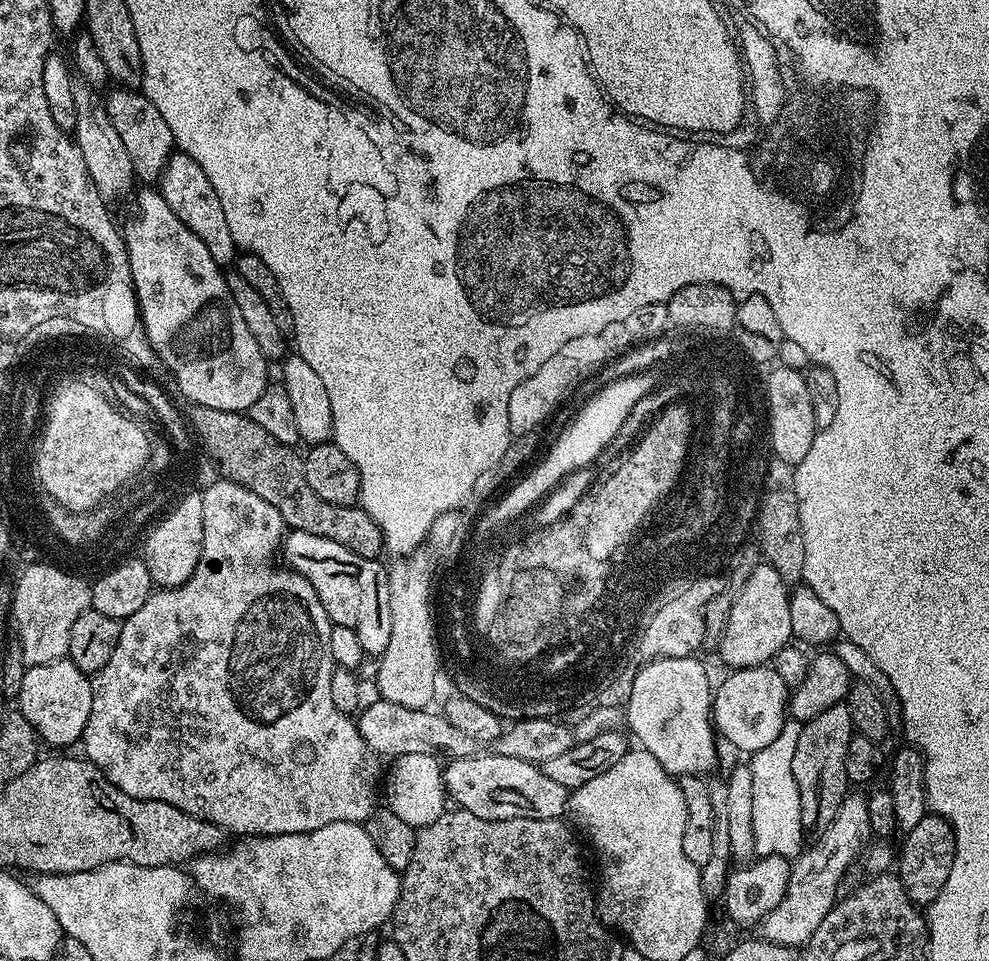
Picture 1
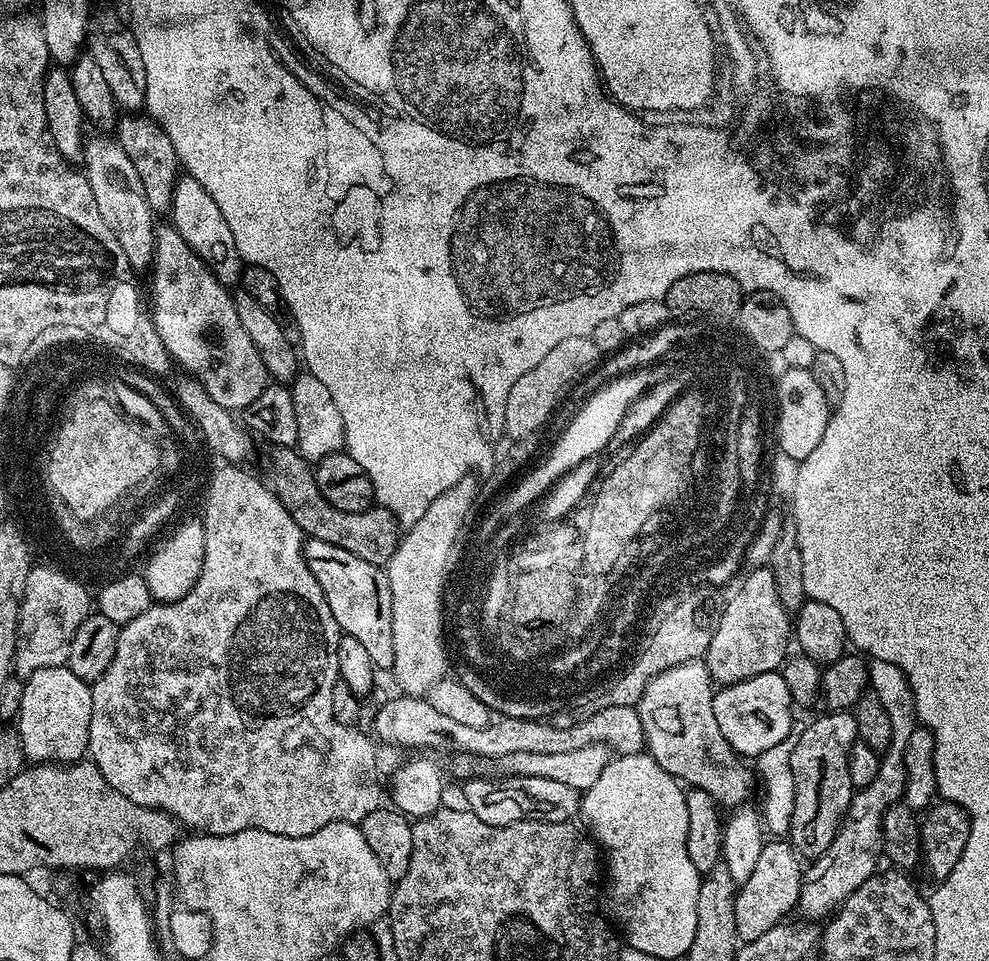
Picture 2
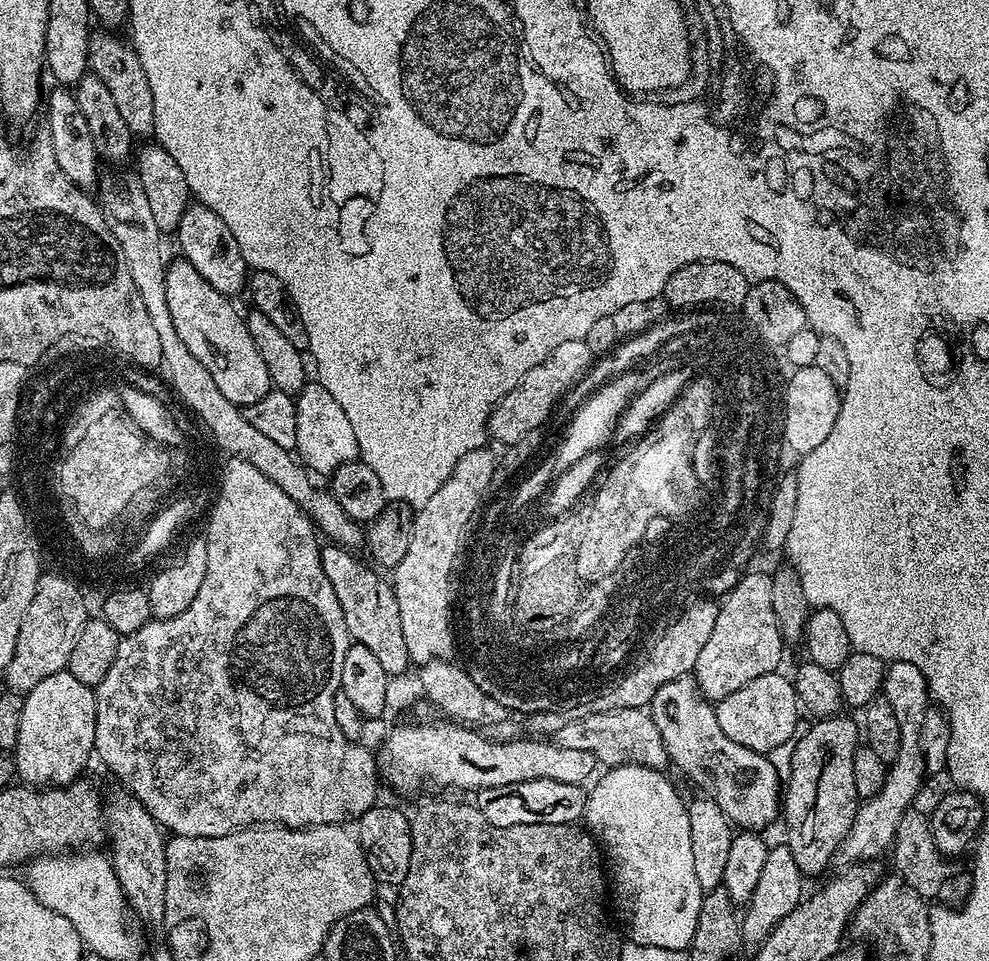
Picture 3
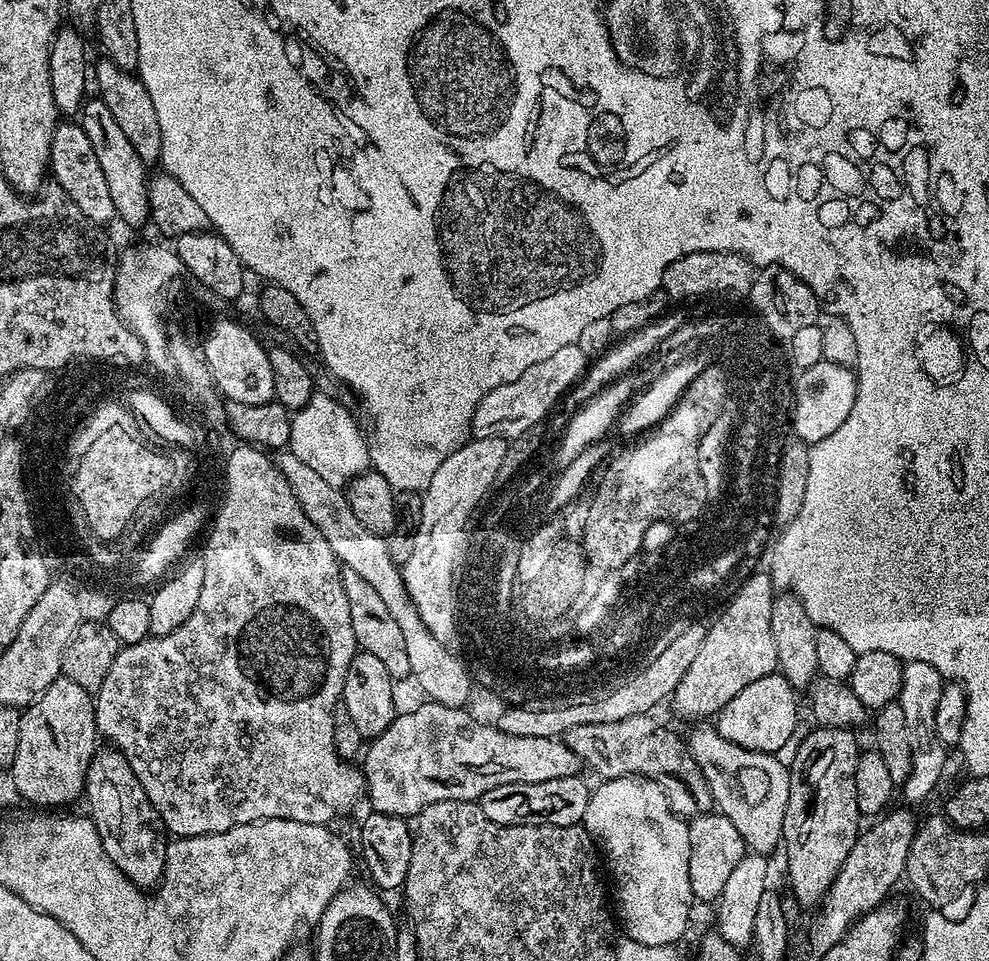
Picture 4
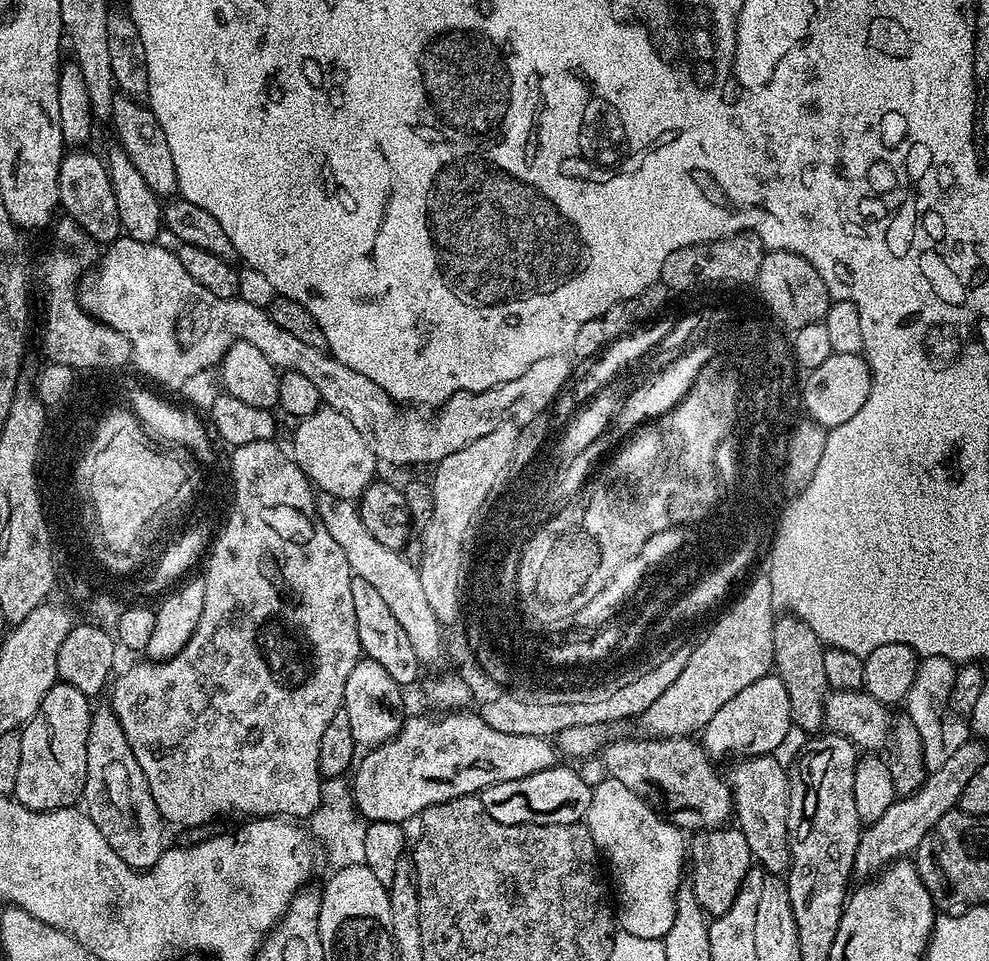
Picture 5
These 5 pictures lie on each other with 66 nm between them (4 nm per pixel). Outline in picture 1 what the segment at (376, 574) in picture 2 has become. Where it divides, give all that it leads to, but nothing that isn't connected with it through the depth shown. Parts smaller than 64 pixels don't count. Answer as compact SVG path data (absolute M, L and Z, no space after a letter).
M289 531L282 541L283 563L291 567L310 586L322 602L333 624L354 630L362 650L372 658L379 658L390 646L390 586L385 565L379 559L371 560L330 542L330 538L318 538L318 534Z

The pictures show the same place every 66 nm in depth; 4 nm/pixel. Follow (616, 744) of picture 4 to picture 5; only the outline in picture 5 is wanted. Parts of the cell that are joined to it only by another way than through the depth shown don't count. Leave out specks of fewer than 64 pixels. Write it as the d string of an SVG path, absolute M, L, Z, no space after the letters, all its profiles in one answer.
M686 736L639 739L612 738L604 745L602 757L608 771L605 773L611 779L645 798L653 792L660 799L663 815L681 830L722 828L729 823L733 815L731 787L723 775L716 773L712 765L715 763L697 741L695 744L695 739Z

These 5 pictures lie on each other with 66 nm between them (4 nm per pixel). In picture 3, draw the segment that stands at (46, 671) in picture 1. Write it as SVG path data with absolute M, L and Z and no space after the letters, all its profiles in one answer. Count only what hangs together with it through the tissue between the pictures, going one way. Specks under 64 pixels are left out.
M67 670L58 674L50 674L50 678L42 678L42 682L38 682L38 686L34 686L24 696L24 705L22 706L22 722L18 722L18 738L14 749L14 772L17 777L21 776L25 785L31 786L37 790L41 788L63 788L66 784L73 784L74 781L81 779L85 775L84 767L88 764L88 759L93 759L96 743L94 742L94 734L96 733L96 693L93 685L86 682L78 682L78 678L74 678L74 674L70 674Z

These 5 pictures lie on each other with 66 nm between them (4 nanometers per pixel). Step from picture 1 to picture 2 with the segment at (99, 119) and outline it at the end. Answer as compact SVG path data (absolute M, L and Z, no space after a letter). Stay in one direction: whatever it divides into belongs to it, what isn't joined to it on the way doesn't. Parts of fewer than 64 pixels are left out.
M92 135L84 141L82 171L90 182L90 190L94 190L94 203L98 205L98 214L102 214L106 226L114 230L114 238L118 238L118 246L122 246L122 251L125 252L132 269L151 269L156 250L158 221L150 202L146 202L146 189L138 179L138 170L134 162L130 162L126 150L122 150L115 135Z

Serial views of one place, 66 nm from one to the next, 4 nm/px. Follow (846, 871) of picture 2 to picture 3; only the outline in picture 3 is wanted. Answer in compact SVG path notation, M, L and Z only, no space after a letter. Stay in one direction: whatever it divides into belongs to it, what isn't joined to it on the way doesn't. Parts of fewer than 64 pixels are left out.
M893 660L884 670L884 687L882 699L890 702L890 710L894 710L894 718L898 718L900 731L900 749L890 761L886 778L882 782L882 790L876 796L863 801L854 814L854 826L850 826L850 834L840 844L838 860L841 865L847 866L857 862L872 862L889 851L892 839L896 836L898 822L902 814L917 803L916 795L920 792L926 780L922 746L919 745L919 732L922 730L923 718L930 707L928 683L910 662Z

